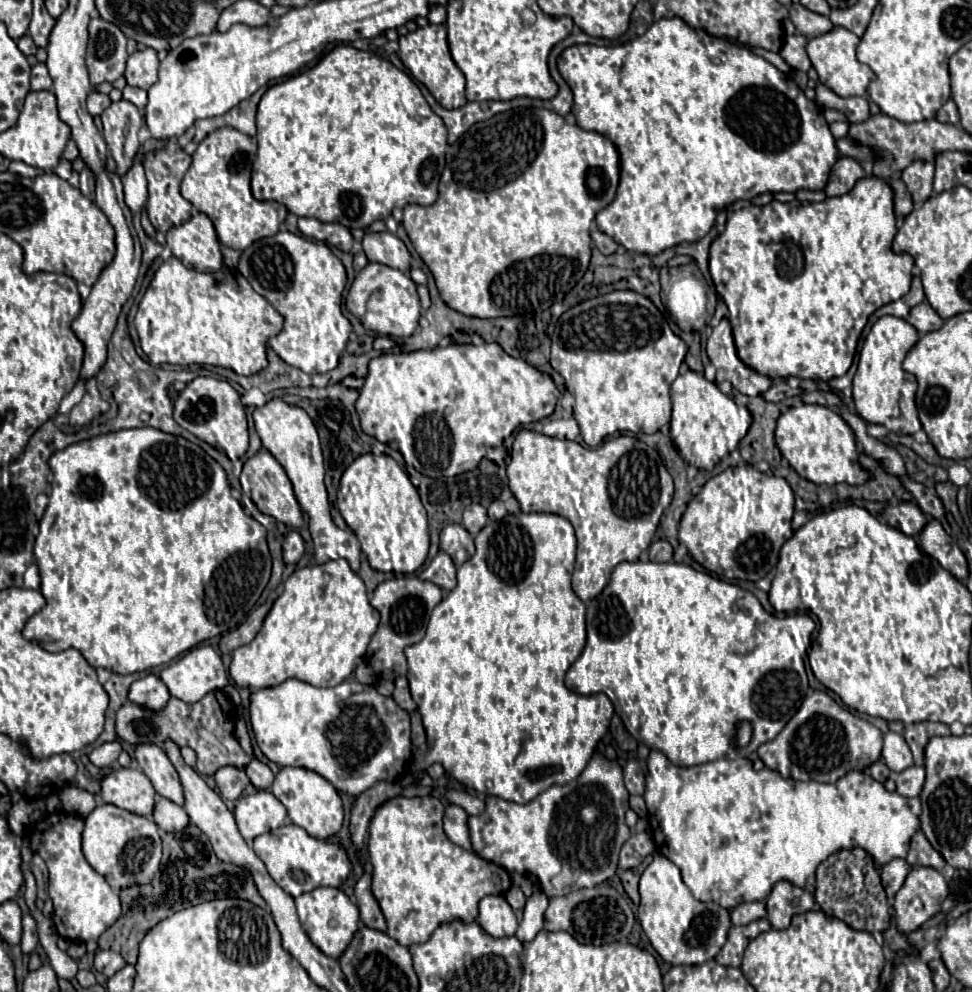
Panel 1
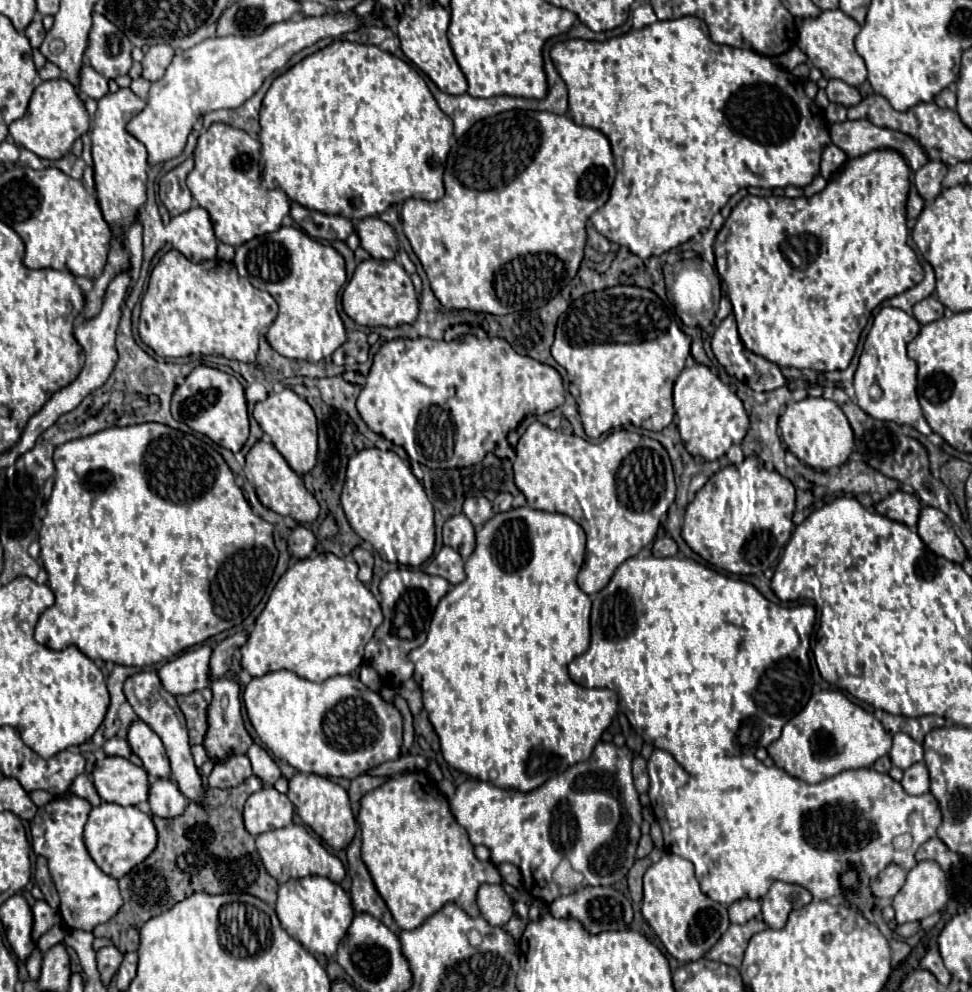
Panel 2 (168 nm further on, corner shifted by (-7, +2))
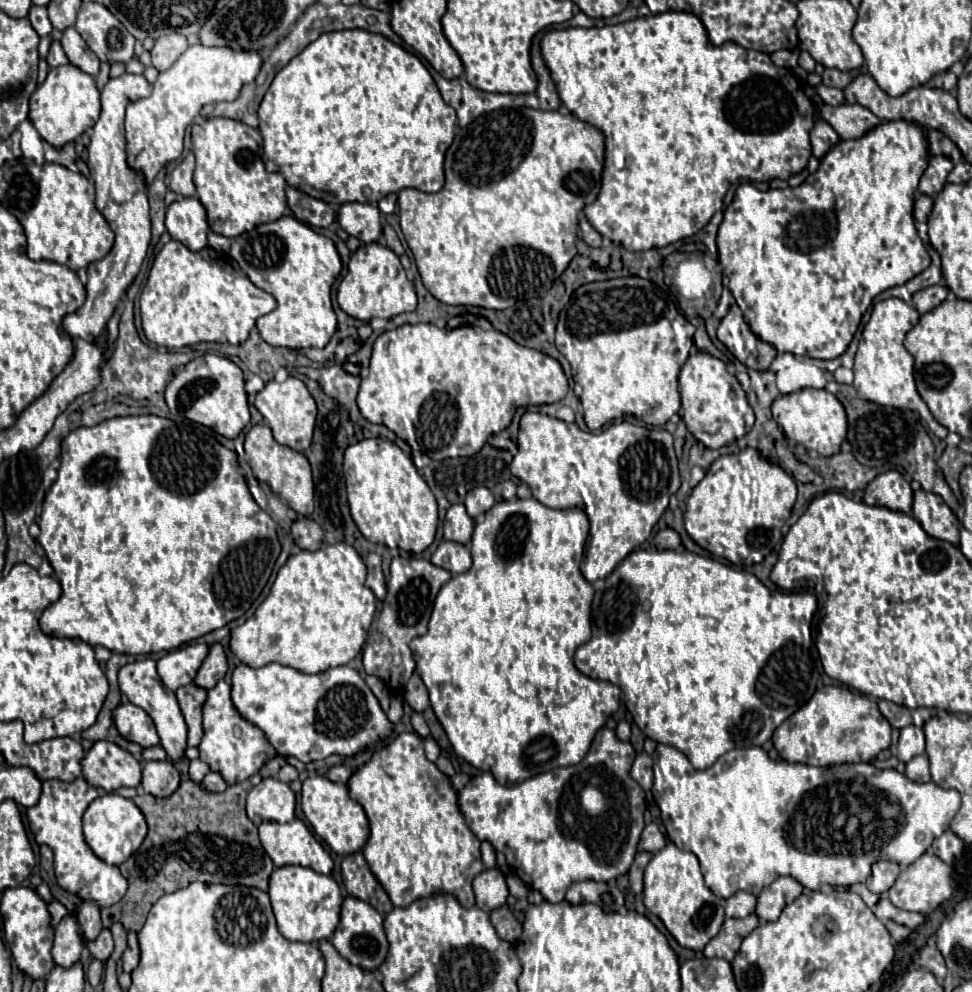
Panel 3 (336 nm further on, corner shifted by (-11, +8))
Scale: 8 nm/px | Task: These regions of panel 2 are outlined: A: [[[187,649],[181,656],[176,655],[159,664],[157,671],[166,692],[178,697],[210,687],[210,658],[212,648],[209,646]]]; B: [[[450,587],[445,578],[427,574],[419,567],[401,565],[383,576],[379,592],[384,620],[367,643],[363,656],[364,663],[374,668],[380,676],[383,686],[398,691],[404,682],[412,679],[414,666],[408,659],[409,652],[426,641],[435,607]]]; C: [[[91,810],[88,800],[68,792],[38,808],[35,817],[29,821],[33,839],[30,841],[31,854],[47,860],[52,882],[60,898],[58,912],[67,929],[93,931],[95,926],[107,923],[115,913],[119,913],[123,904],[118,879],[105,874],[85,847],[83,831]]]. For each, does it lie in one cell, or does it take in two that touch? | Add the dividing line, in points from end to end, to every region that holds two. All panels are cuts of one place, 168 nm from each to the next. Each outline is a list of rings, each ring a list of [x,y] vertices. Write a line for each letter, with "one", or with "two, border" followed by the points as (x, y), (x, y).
A: one
B: one
C: one

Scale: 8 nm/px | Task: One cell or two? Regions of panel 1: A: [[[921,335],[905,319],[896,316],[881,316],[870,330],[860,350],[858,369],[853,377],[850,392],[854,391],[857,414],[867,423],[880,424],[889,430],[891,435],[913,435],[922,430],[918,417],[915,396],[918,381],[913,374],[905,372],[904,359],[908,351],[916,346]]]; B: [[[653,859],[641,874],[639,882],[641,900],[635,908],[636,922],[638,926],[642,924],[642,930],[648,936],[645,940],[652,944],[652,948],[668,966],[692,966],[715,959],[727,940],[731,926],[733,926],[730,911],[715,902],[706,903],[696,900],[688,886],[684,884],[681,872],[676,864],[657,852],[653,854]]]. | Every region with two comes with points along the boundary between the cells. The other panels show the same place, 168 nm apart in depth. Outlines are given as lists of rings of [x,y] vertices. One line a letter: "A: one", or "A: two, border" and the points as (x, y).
A: one
B: one

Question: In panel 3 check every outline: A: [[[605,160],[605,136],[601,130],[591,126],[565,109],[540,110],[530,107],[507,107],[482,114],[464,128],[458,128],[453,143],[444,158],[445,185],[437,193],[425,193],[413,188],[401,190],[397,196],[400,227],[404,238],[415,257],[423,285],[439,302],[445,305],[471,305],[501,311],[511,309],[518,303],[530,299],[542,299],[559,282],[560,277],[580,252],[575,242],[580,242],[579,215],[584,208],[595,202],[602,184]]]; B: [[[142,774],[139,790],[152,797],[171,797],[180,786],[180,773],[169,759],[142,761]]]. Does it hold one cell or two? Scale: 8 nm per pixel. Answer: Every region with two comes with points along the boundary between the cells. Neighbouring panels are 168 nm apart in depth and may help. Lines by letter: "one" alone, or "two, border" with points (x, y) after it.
A: one
B: one

